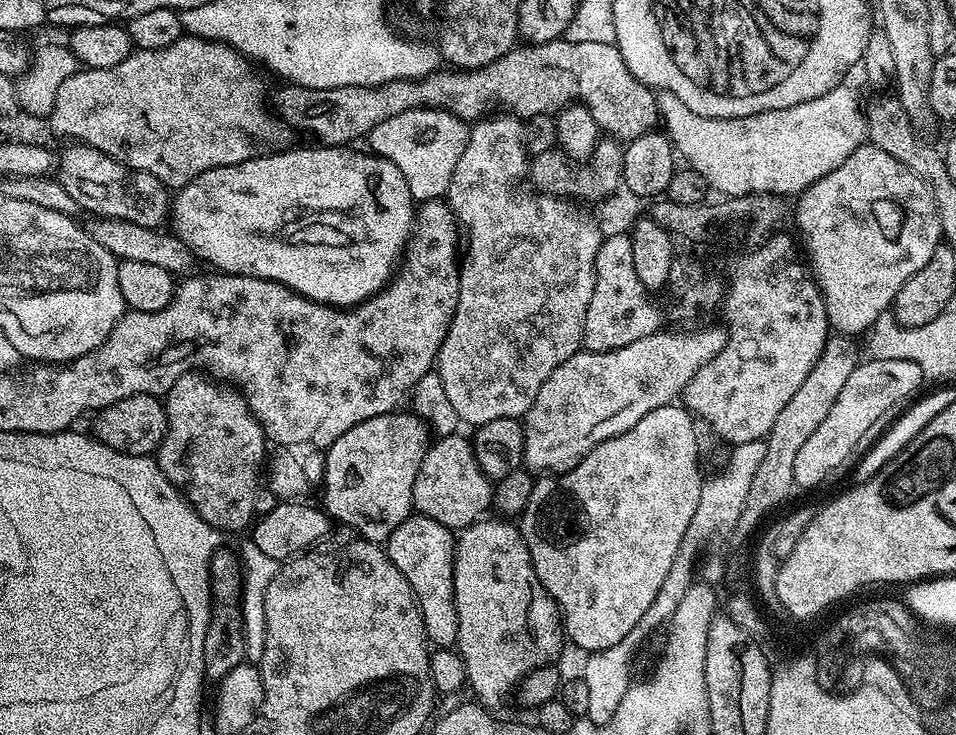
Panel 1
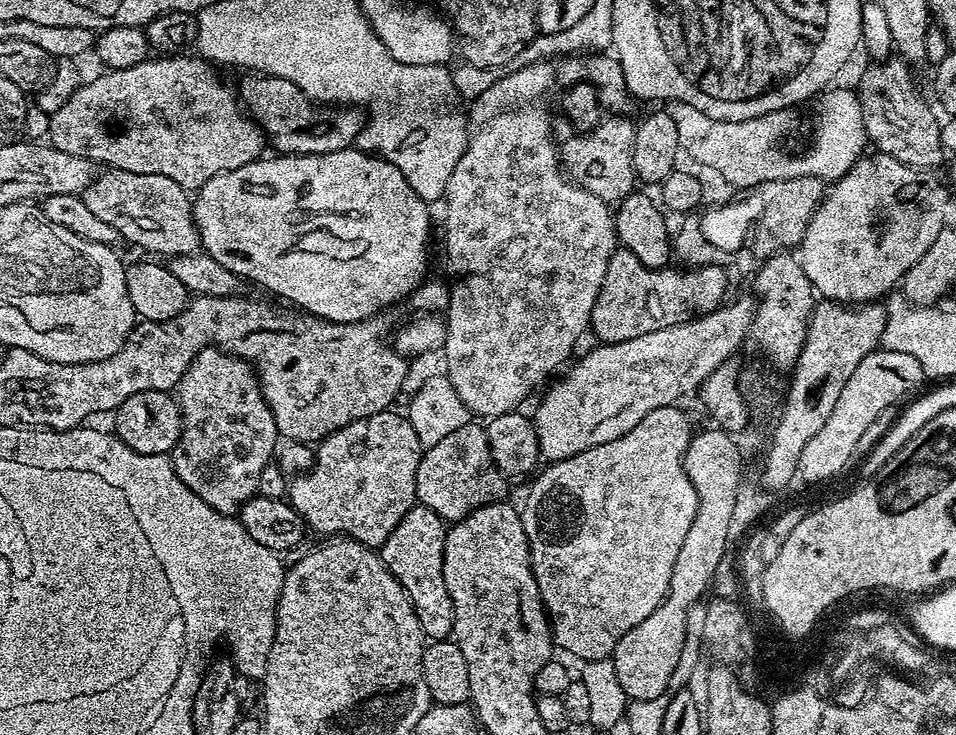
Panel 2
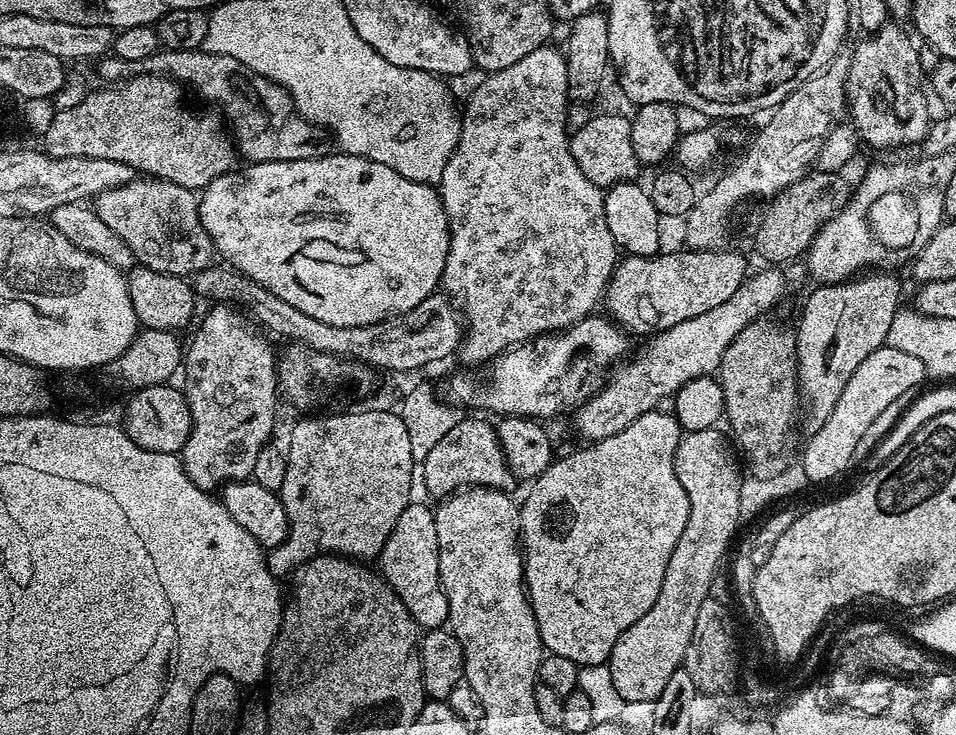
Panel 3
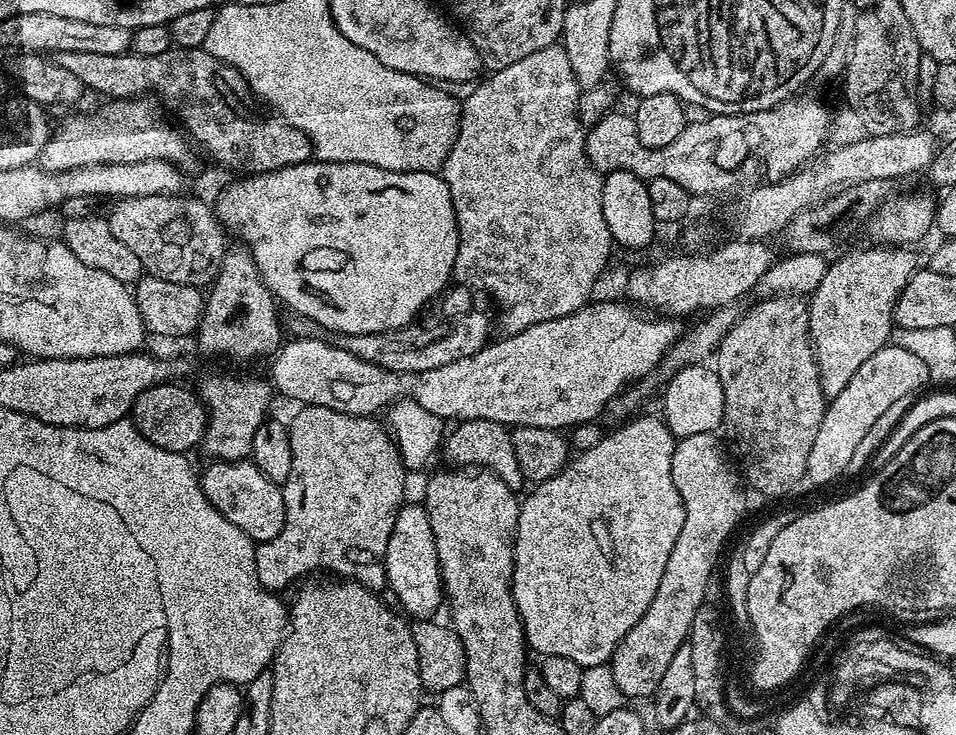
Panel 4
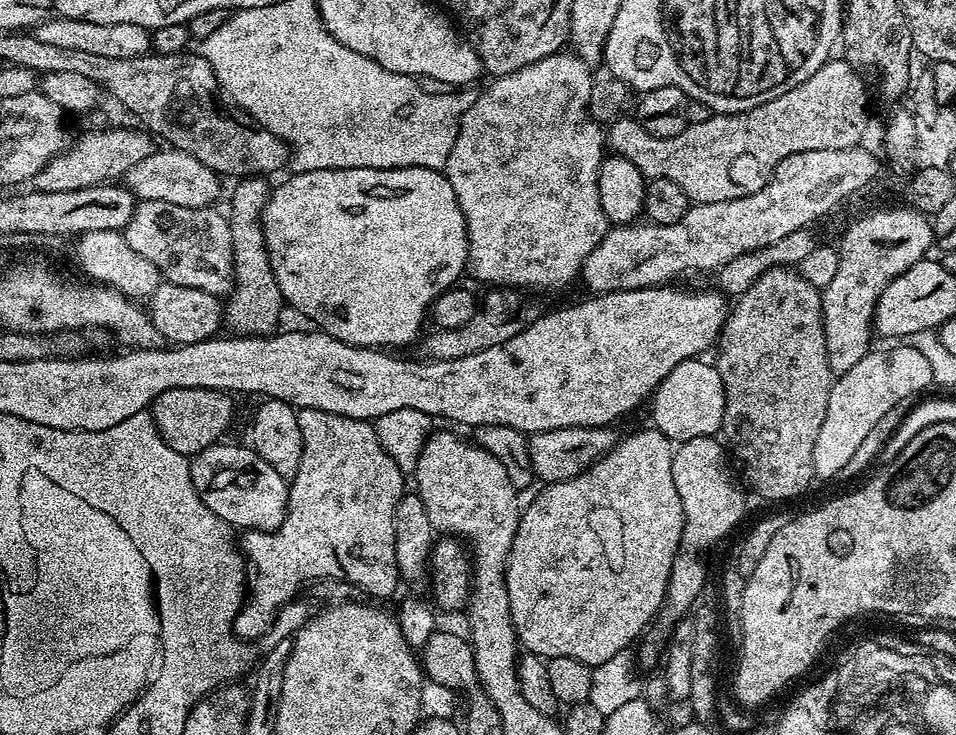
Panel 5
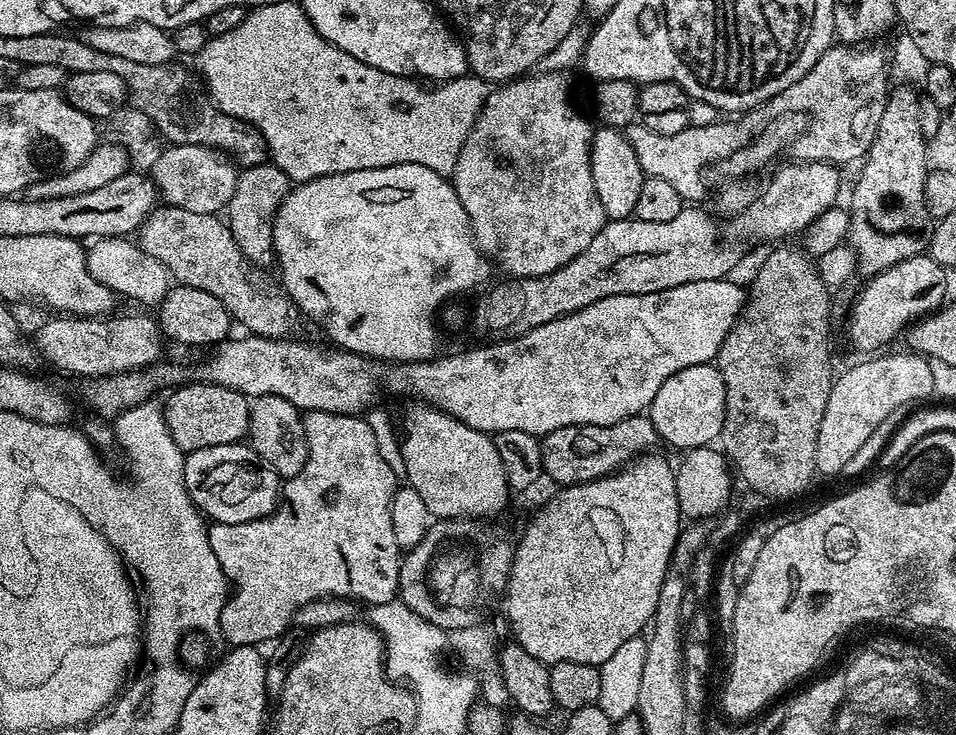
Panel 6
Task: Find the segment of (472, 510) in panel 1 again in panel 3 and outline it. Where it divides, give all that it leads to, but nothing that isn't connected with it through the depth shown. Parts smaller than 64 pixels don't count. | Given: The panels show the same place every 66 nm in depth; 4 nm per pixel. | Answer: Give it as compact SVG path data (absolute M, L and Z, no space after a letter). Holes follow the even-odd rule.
M472 414L469 420L461 418L422 461L424 488L435 498L447 498L466 488L494 488L497 492L515 493L518 481L506 462L506 454L502 454L495 427L476 416L479 415Z

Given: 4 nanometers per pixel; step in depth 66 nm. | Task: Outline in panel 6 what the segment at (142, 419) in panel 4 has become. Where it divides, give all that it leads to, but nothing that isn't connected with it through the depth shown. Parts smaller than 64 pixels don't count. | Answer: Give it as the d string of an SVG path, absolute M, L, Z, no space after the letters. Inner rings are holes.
M187 382L173 387L167 393L162 418L180 449L185 454L210 446L238 444L247 437L252 422L249 397L238 390L207 382Z

